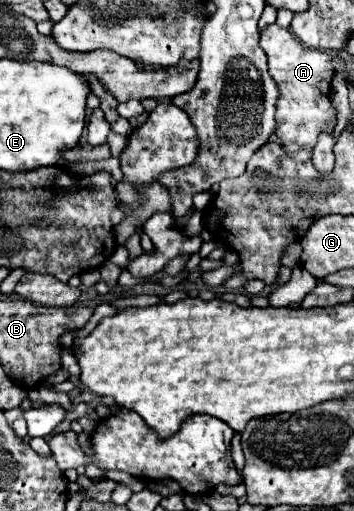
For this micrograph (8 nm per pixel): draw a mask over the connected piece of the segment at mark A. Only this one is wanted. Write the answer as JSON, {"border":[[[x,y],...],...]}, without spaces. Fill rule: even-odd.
{"border":[[[277,24],[261,30],[261,48],[269,60],[269,74],[279,88],[275,134],[295,160],[307,162],[317,144],[319,132],[333,132],[337,124],[335,106],[331,102],[331,78],[335,74],[331,58],[321,50],[303,46],[289,28],[281,28]]]}

